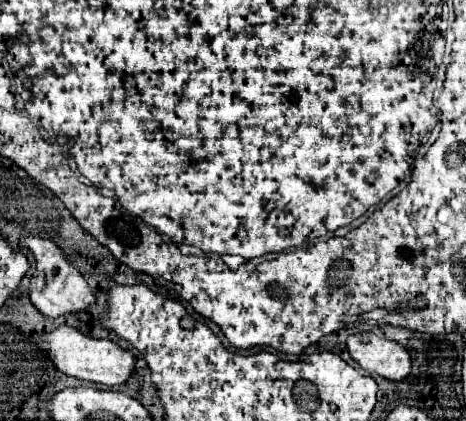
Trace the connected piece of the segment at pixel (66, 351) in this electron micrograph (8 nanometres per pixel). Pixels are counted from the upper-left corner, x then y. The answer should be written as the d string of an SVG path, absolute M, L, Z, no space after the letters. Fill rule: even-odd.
M60 325L54 331L42 333L40 341L46 345L46 353L56 365L56 369L76 379L104 383L112 387L112 385L122 385L134 369L134 355L130 351L118 347L108 339L94 339L90 335L84 335L78 329L72 329L68 325Z

